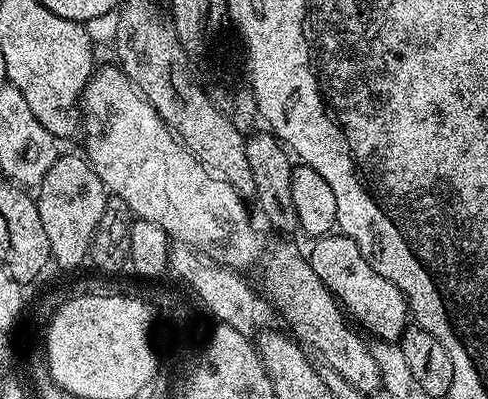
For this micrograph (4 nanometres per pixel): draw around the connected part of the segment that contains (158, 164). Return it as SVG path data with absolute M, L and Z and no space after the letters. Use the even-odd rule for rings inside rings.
M98 66L94 70L79 104L83 135L85 131L83 155L95 169L99 181L103 181L106 192L127 201L136 218L155 221L155 225L169 234L170 240L192 247L238 273L248 273L265 255L265 235L249 220L246 200L227 180L218 177L186 151L184 143L169 130L157 110L145 100L120 66L112 66Z

